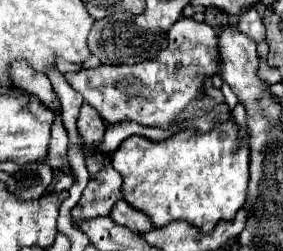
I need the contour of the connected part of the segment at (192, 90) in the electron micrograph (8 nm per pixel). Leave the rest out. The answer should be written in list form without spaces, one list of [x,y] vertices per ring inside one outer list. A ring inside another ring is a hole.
[[[180,18],[168,34],[168,46],[154,58],[154,60],[144,60],[132,66],[98,66],[94,70],[80,70],[76,74],[66,74],[66,82],[78,90],[84,96],[84,102],[94,106],[98,114],[104,118],[108,124],[132,120],[144,126],[170,126],[178,114],[188,106],[192,98],[198,98],[204,92],[204,78],[208,74],[216,74],[218,70],[218,46],[216,46],[216,32],[210,24],[206,22],[196,22],[194,18]]]

